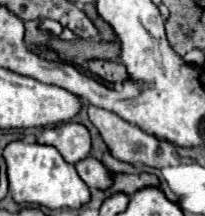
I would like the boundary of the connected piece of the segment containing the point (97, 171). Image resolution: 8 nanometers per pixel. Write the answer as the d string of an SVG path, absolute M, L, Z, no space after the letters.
M94 156L80 160L76 164L76 170L90 190L108 190L112 186L112 176L108 174L108 168Z

